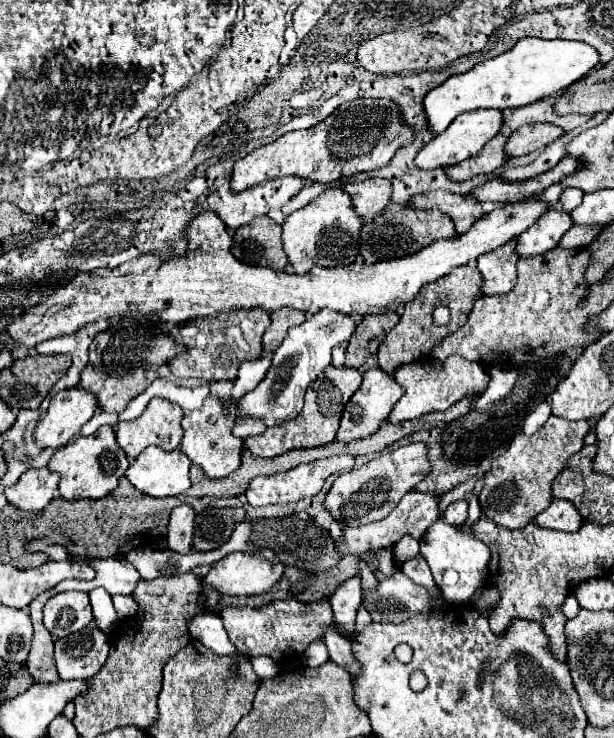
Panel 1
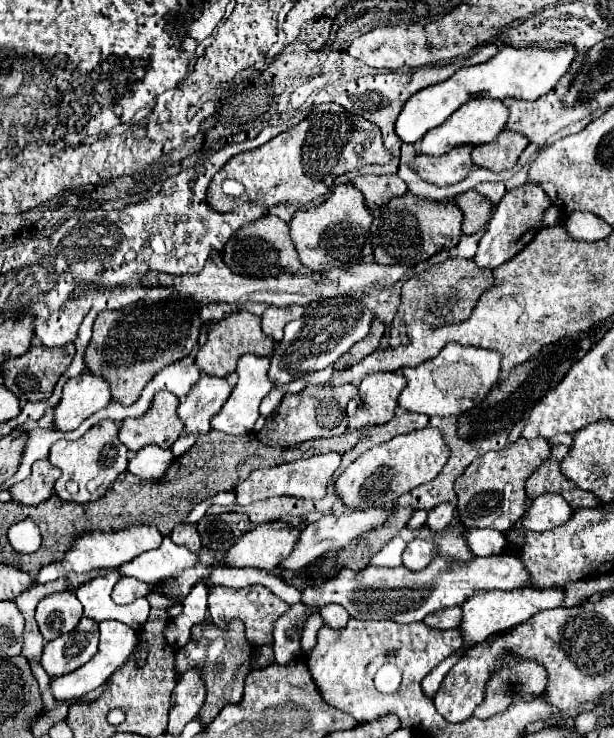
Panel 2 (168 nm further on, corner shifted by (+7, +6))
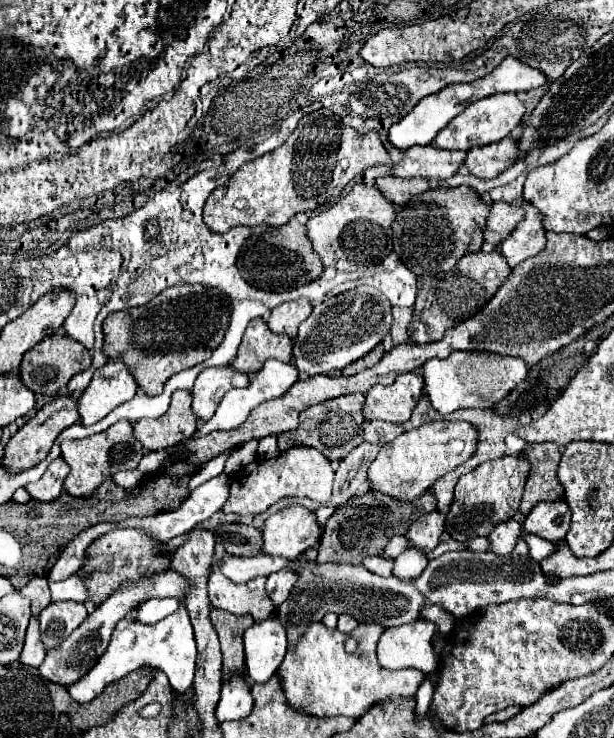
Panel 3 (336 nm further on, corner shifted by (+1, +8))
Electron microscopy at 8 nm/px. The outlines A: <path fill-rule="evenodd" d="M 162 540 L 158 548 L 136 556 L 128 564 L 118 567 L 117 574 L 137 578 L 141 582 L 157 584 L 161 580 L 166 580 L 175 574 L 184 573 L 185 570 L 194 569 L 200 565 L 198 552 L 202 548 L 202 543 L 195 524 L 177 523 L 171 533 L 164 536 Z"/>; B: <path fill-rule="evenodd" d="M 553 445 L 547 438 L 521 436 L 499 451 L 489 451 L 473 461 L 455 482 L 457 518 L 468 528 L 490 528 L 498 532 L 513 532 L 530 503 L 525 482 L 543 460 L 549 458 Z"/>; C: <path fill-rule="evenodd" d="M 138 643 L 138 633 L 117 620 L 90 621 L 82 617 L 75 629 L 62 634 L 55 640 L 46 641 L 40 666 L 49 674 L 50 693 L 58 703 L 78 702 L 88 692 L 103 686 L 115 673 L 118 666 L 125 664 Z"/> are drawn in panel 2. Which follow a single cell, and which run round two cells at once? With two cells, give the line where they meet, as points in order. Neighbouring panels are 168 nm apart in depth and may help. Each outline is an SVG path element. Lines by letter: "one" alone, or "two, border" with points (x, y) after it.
A: two, border (168, 534), (172, 541), (185, 545), (197, 553)
B: one
C: two, border (98, 623), (99, 641), (94, 656), (79, 667), (51, 678)

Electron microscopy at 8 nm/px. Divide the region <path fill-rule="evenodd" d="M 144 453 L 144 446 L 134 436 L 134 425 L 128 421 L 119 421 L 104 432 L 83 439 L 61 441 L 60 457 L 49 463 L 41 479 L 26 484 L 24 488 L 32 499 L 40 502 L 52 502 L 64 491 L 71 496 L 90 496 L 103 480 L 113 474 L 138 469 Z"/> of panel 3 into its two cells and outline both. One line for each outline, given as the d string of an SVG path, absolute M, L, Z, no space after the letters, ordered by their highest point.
M119 421L108 430L83 439L63 440L60 445L60 457L70 466L69 474L64 480L64 491L71 496L90 496L103 480L113 474L138 469L144 453L144 446L134 436L134 425L128 421Z
M58 457L49 463L49 467L42 478L26 484L24 488L32 499L40 502L52 502L64 492L64 480L69 474L70 466L62 457Z

